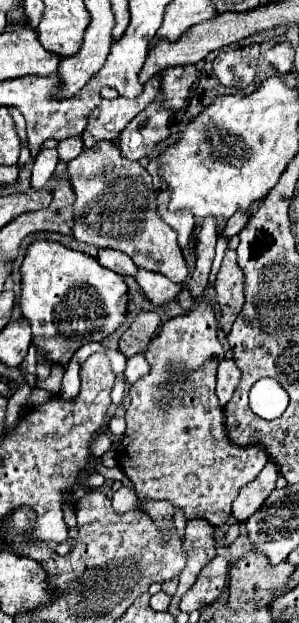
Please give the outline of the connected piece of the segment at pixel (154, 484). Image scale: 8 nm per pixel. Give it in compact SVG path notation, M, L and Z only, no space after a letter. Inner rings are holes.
M204 295L198 299L198 307L182 317L168 319L158 335L152 339L146 349L146 361L150 365L150 373L138 379L130 387L130 407L126 411L128 429L122 437L122 447L118 457L118 465L126 473L126 477L134 483L134 493L138 497L136 509L144 513L144 503L154 499L166 499L176 509L190 519L206 519L210 525L220 527L230 519L232 501L238 491L252 481L262 467L268 463L268 453L262 447L238 447L230 441L222 407L214 393L216 387L216 369L224 359L224 349L216 337L216 317L214 309Z

